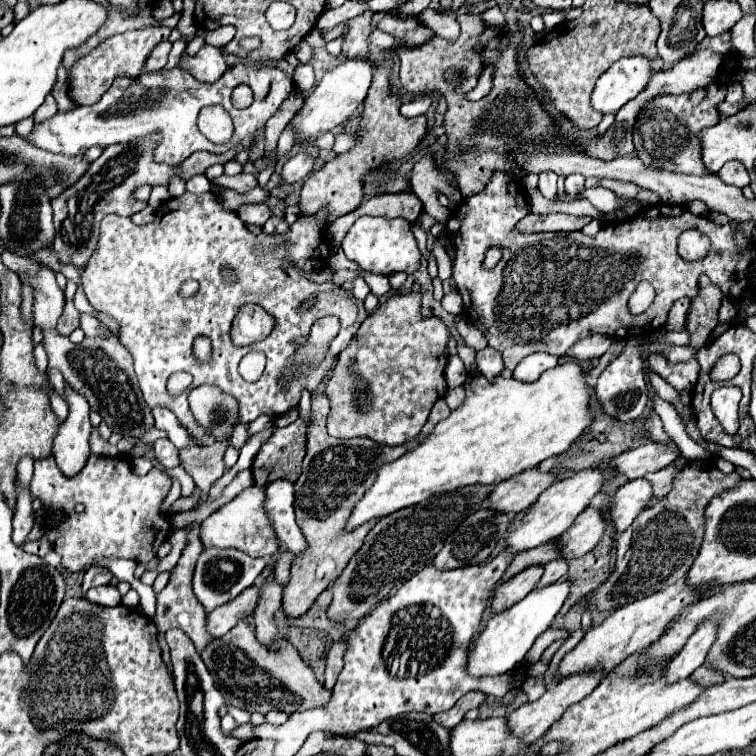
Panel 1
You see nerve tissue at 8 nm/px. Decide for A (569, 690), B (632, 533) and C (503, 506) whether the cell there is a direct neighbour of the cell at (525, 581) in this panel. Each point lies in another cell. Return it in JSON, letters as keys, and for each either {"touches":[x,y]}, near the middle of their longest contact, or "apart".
{"A":"apart","B":"apart","C":"apart"}

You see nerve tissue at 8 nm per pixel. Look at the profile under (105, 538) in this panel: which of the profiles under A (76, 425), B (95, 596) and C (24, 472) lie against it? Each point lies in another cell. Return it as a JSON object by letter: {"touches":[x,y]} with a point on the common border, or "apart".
{"A":{"touches":[63,473]},"B":"apart","C":{"touches":[32,473]}}

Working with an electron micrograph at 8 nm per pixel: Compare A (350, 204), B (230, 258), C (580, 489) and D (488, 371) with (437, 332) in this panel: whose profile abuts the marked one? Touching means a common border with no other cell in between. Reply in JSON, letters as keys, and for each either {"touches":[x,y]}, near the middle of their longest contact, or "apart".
{"A":"apart","B":{"touches":[349,343]},"C":"apart","D":"apart"}

